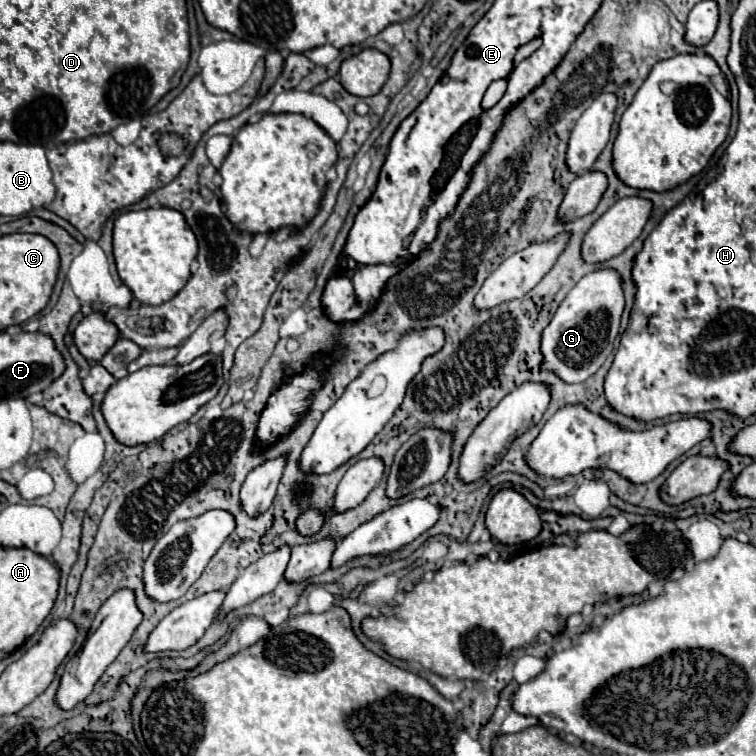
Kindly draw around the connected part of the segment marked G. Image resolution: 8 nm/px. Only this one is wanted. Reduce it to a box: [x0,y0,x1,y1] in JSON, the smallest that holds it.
[540,270,624,384]

